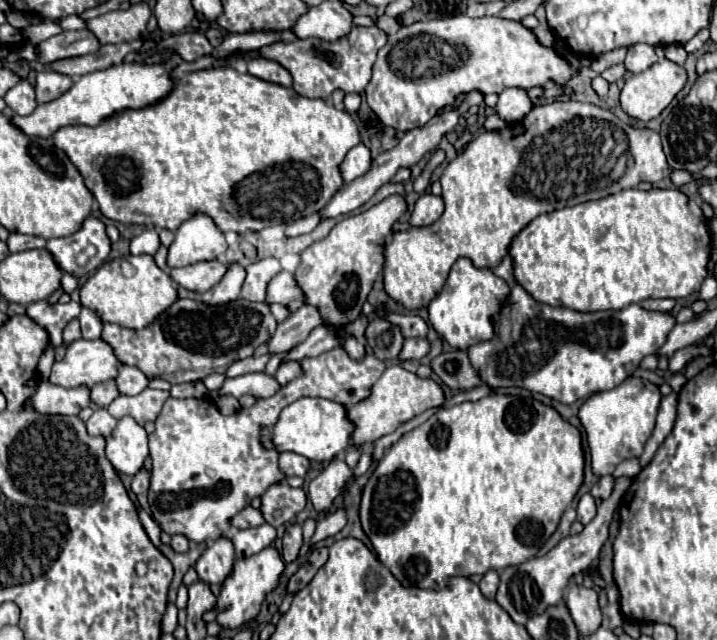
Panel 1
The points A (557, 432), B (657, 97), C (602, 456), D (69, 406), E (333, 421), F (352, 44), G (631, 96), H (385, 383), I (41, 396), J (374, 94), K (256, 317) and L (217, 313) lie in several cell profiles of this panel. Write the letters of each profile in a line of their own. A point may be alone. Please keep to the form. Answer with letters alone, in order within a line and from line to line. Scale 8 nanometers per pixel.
A
B G
C
D I
E
F
H
J
K L

